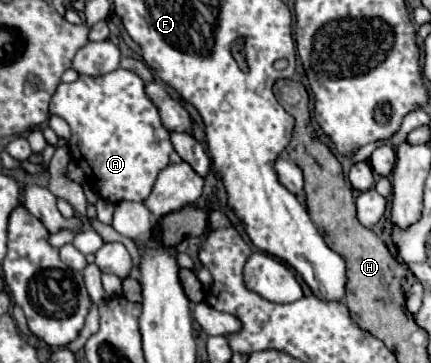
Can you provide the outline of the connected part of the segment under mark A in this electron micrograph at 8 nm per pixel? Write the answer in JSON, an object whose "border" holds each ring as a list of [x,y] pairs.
{"border":[[[116,69],[102,77],[80,75],[74,83],[60,83],[50,101],[50,115],[58,115],[70,125],[72,137],[68,147],[74,163],[82,167],[88,185],[110,203],[124,199],[144,201],[152,191],[152,183],[156,181],[158,173],[170,164],[169,156],[174,151],[170,133],[160,123],[158,111],[152,107],[148,95],[144,93],[144,82],[132,71]]]}

